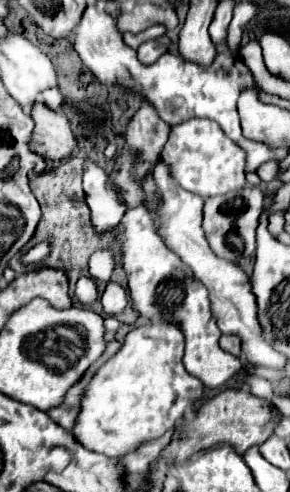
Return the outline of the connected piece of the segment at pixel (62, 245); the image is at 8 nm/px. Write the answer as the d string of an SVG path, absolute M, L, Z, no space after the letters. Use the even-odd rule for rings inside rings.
M68 159L60 169L56 169L56 175L52 177L48 171L40 175L30 177L30 185L40 201L42 207L42 219L38 223L36 235L26 243L24 251L36 247L38 243L46 241L50 245L48 257L40 265L50 265L64 269L70 281L70 291L74 289L74 281L80 275L88 275L88 259L94 251L100 251L108 245L108 233L96 237L90 225L90 215L88 215L88 205L84 201L82 193L82 159ZM66 173L72 173L72 181L64 179Z

